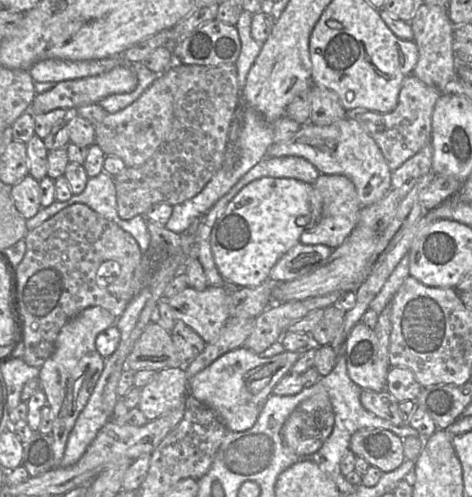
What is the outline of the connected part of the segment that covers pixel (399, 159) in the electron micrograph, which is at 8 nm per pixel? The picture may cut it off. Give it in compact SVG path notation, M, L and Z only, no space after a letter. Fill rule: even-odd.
M410 75L402 83L397 107L389 113L369 110L347 111L374 139L391 171L398 169L426 145L431 144L432 115L441 93Z

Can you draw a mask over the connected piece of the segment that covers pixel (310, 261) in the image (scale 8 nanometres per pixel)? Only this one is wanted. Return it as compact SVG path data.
M296 244L284 254L270 272L273 283L289 282L318 269L332 254L326 245Z

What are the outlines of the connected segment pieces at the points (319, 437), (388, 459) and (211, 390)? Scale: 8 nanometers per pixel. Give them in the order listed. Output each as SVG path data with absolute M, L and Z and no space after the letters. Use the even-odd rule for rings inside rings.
M327 393L303 401L292 412L282 429L286 445L298 455L316 453L330 436L335 413Z
M385 429L356 431L351 437L349 450L384 473L395 470L406 460L403 439Z
M245 346L231 350L188 380L188 395L212 409L228 431L243 432L256 423L273 388L307 349L285 351L273 357L262 357Z

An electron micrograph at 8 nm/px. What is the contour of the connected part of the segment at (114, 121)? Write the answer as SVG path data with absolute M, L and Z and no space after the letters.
M173 62L131 105L118 112L108 113L104 120L95 126L95 144L102 149L106 156L117 156L127 166L122 172L113 176L116 187L117 212L122 219L128 220L137 215L145 215L150 208L159 203L168 203L172 206L181 204L202 191L214 174L227 162L228 135L231 124L242 106L241 90L235 65L224 64L211 67Z

